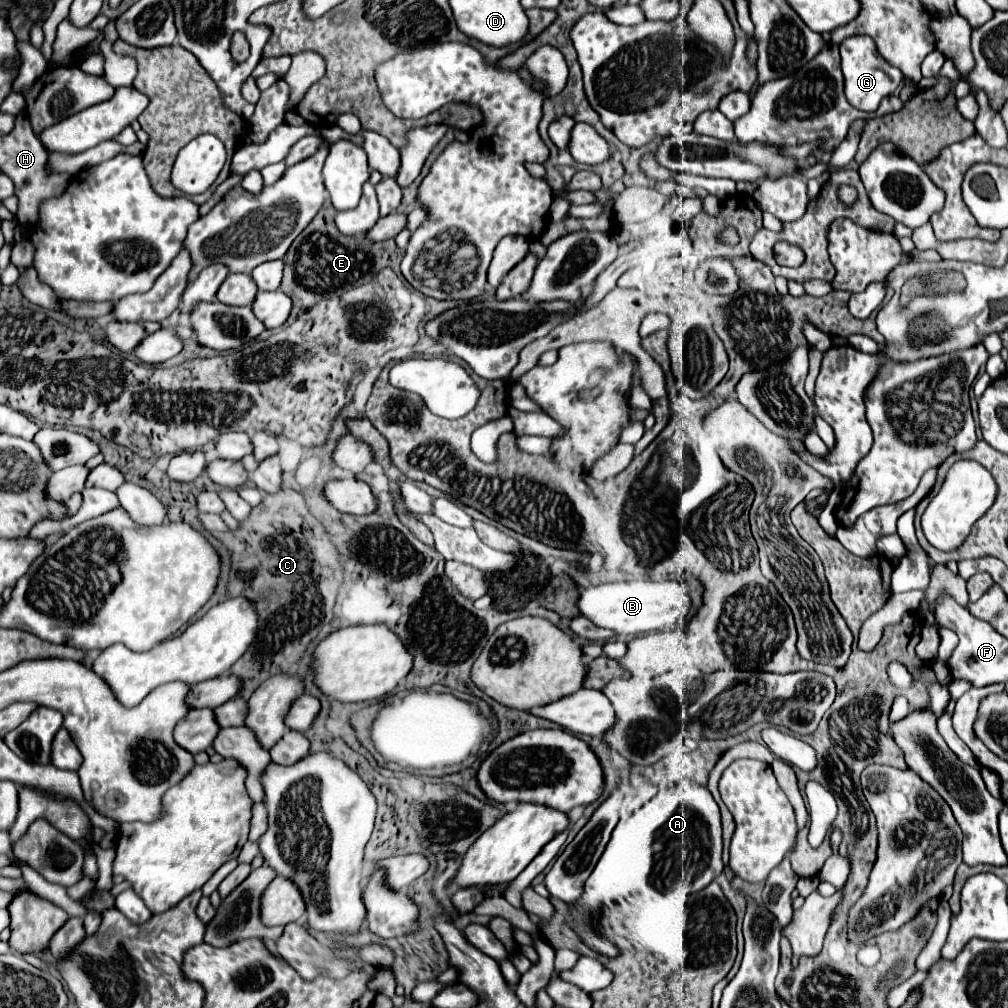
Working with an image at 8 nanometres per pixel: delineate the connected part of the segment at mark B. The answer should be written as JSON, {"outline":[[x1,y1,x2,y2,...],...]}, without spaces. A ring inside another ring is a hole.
{"outline":[[626,580,608,582,582,590,578,608,596,626,610,628,624,636,638,636,648,632,658,632,662,628,674,628,680,618,684,618,692,608,692,584,686,580]]}

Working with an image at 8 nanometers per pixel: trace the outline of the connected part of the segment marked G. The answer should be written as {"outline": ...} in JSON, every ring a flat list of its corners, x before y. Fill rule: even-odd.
{"outline":[[856,34,850,36,846,40,842,40,840,46,840,56,842,56,842,74,844,74,844,94,850,100,852,106,866,110,866,112,874,112,880,104,880,100,888,94,892,94,900,82,902,82,902,72,898,72,898,68,890,66,876,50,876,44,870,36,864,34]]}

